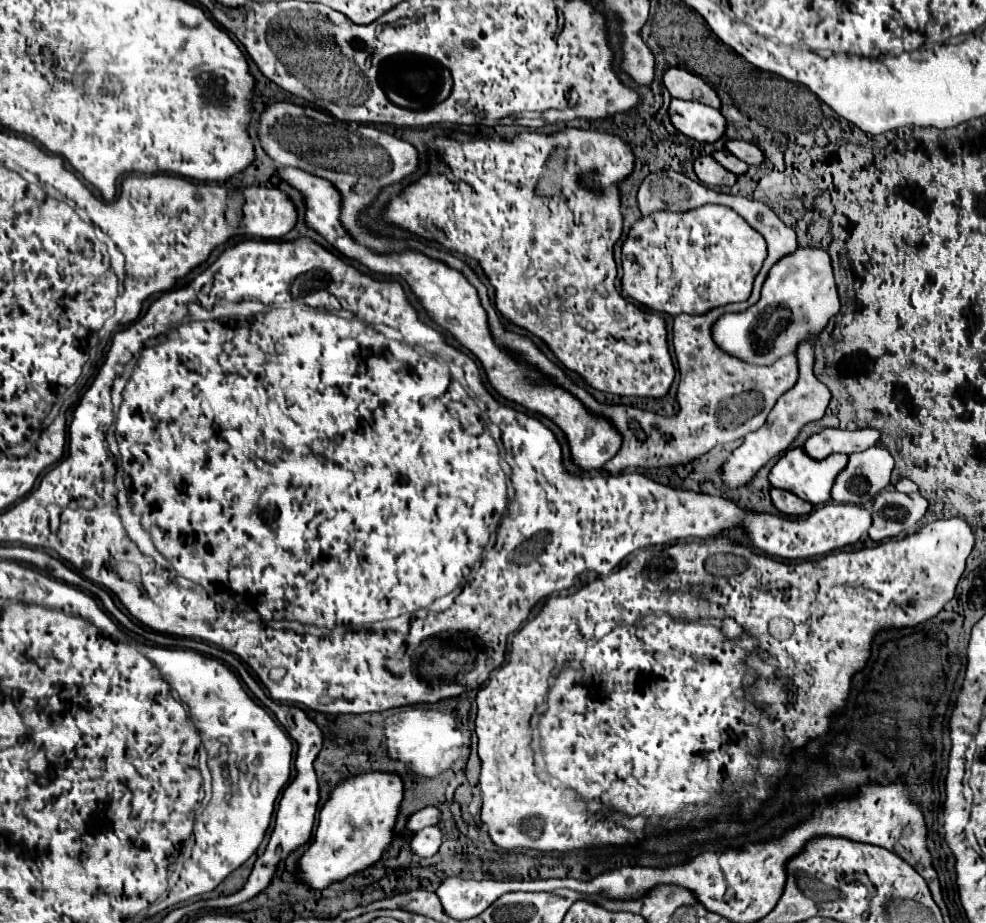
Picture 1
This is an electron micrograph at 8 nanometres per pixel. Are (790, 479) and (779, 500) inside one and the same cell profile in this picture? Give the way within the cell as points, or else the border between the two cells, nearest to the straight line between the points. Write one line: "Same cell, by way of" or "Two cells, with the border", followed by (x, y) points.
Two cells, with the border (771, 487), (788, 490), (788, 492), (792, 492), (792, 494), (807, 500), (815, 507)

